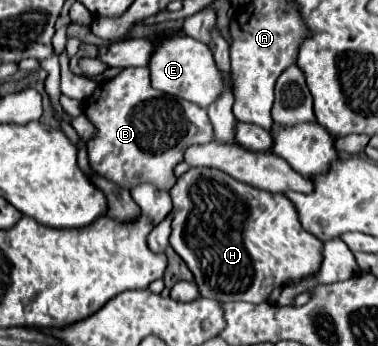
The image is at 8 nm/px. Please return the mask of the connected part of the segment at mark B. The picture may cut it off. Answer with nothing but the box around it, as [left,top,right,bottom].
[82,68,214,190]

